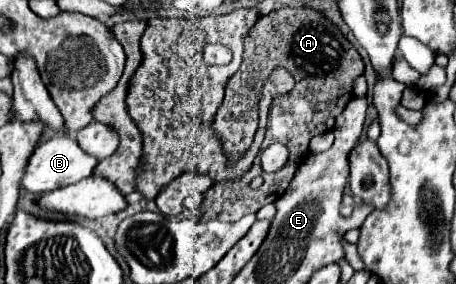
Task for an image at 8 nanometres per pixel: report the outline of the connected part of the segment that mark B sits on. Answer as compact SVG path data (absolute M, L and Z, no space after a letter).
M55 135L53 139L37 145L37 149L33 151L33 155L27 163L27 171L23 175L21 185L31 193L47 193L47 191L77 183L85 177L91 177L97 163L99 163L99 159L95 159L93 155L87 155L75 139L65 137L65 135Z

